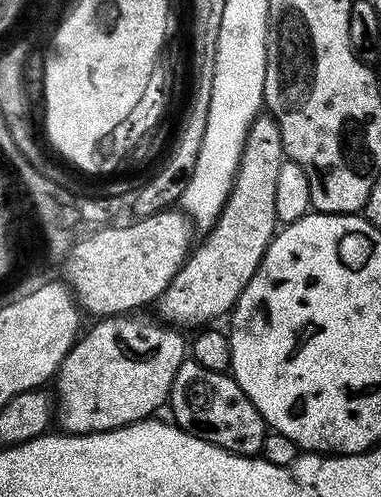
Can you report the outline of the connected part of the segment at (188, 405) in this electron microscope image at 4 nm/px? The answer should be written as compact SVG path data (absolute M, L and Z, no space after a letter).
M191 357L185 358L177 372L166 404L172 410L171 422L197 435L202 441L218 445L235 455L256 457L264 450L264 442L270 430L268 422L258 413L254 401L242 393L238 381L228 371L205 369Z

